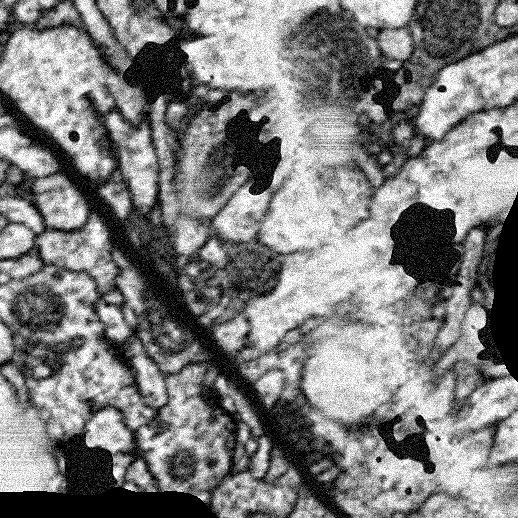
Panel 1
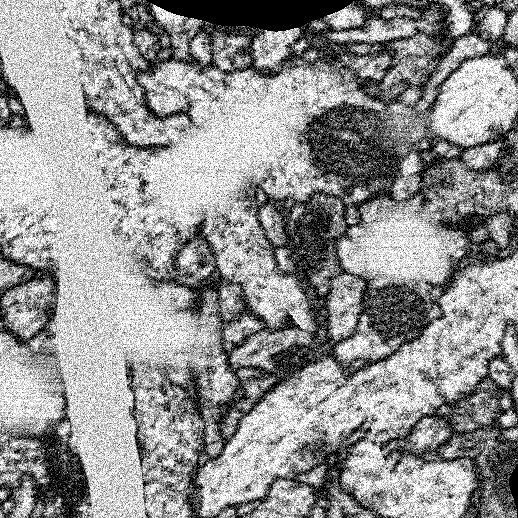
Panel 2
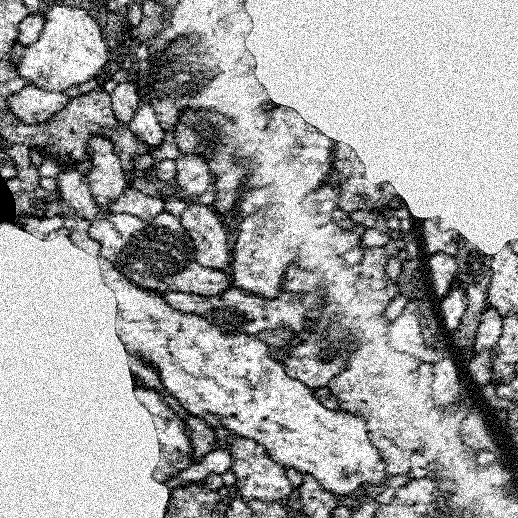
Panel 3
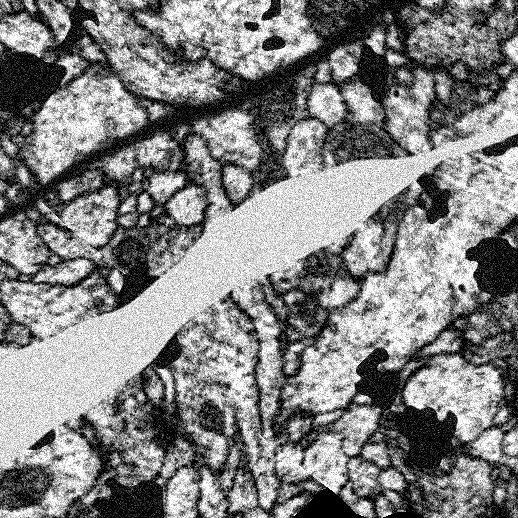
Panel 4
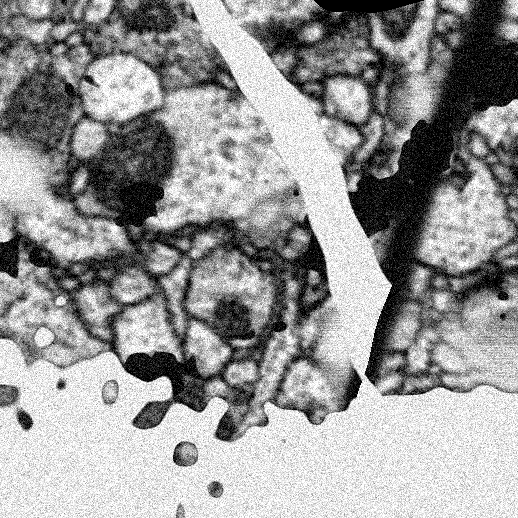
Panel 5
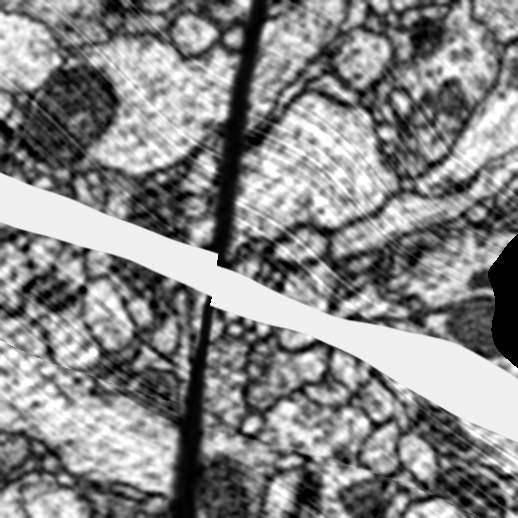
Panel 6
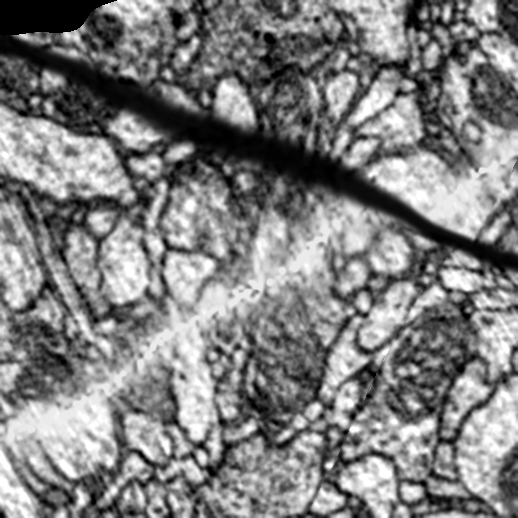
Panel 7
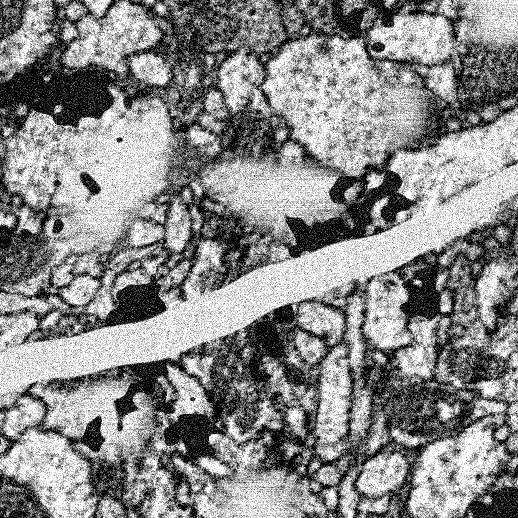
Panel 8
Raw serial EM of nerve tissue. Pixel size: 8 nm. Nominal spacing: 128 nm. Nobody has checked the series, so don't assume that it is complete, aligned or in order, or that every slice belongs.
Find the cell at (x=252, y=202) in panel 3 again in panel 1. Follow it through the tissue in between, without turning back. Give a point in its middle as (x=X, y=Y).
(x=177, y=110)

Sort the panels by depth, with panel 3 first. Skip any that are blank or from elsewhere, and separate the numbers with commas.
3, 2, 4, 6, 1, 5, 7, 8

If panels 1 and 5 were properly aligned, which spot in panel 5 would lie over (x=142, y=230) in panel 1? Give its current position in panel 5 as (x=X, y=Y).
(x=288, y=367)

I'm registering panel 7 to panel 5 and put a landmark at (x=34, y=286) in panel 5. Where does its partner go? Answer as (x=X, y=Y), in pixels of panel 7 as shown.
(x=19, y=226)

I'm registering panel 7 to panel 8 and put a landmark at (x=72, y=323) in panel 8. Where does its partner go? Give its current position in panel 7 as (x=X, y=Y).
(x=471, y=308)

